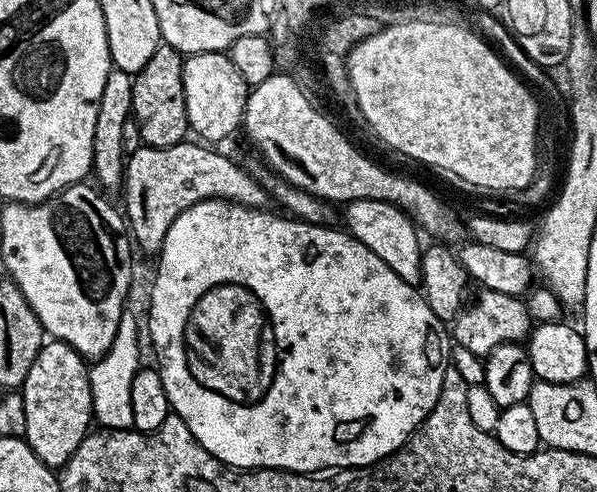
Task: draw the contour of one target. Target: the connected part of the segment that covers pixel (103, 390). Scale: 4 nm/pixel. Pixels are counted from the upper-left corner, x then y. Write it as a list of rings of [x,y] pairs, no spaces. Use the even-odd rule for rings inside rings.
[[[126,311],[122,313],[121,318],[119,319],[119,327],[115,331],[115,339],[111,343],[111,347],[109,350],[103,354],[103,356],[96,358],[92,362],[91,368],[89,369],[89,379],[90,379],[90,391],[93,396],[93,414],[92,416],[95,418],[96,424],[103,429],[133,429],[133,416],[131,415],[131,379],[135,379],[135,375],[137,374],[137,370],[142,368],[143,361],[141,361],[141,337],[143,341],[143,333],[137,330],[137,317],[132,311]]]

